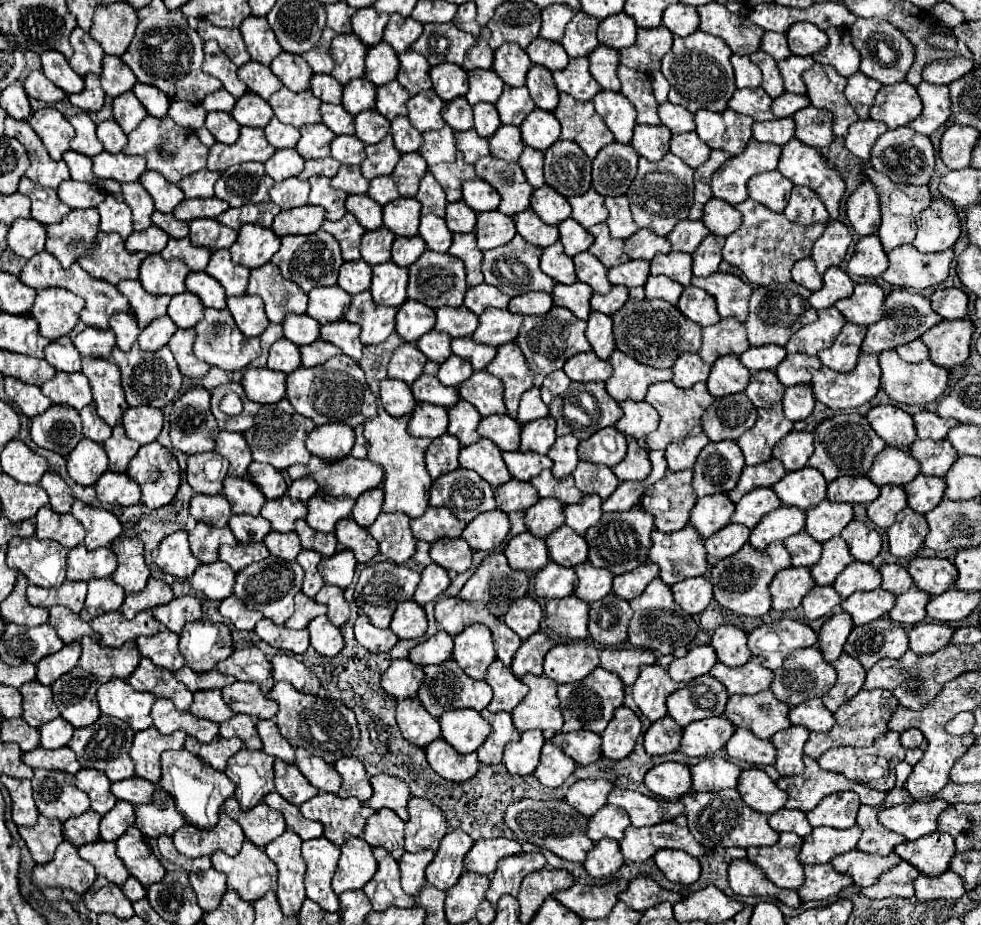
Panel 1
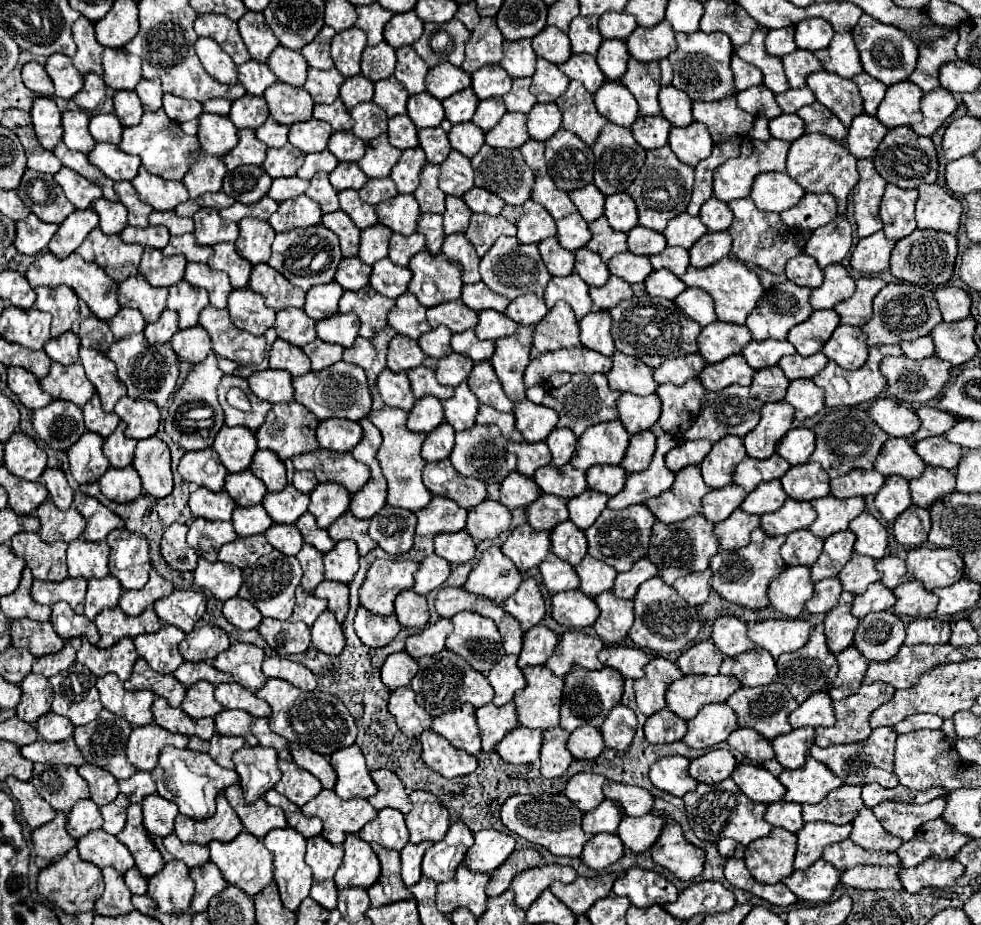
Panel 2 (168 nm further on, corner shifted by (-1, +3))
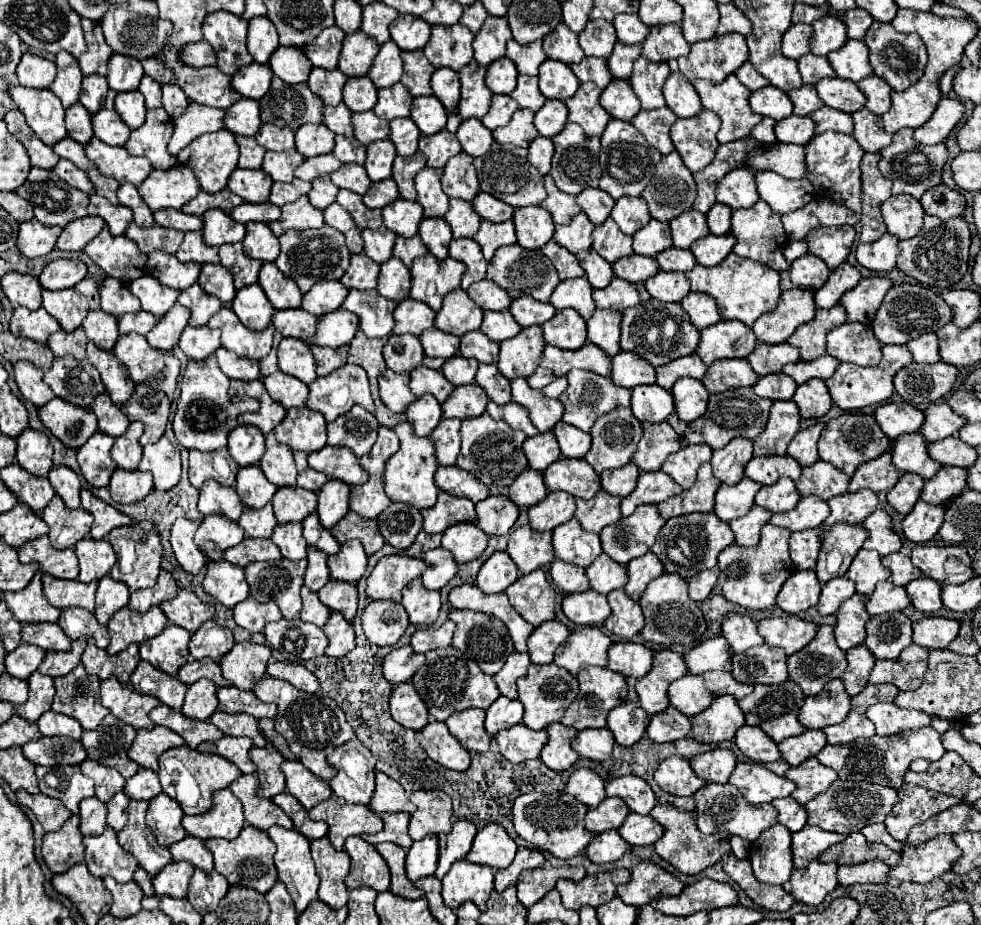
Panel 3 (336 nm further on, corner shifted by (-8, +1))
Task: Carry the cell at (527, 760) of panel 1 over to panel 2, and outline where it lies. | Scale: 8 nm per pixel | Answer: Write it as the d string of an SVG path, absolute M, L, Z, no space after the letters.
M517 726L495 746L495 750L505 762L533 764L539 760L541 742L543 742L541 730L527 730L525 726Z

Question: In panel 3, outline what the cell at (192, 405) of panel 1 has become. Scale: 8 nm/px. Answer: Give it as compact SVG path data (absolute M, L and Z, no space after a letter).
M214 356L206 358L206 360L188 360L184 378L182 378L182 392L178 398L178 410L172 422L176 440L188 448L188 450L202 450L202 452L210 452L210 450L218 450L218 448L226 448L228 444L228 434L230 430L234 430L234 426L238 426L238 408L230 402L228 398L228 376L220 370L218 362Z

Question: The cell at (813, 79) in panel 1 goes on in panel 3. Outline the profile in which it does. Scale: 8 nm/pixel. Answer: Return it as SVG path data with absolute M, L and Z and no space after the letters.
M838 76L822 78L816 84L816 90L818 90L818 94L826 106L848 112L848 114L862 110L866 104L866 98L860 92L860 88L854 82L838 78Z

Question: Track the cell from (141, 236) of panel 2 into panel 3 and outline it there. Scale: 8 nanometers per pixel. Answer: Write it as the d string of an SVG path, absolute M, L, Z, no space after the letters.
M132 222L126 230L126 238L136 242L136 246L144 252L150 254L152 250L162 250L168 254L176 254L184 234L180 230L170 230L162 226L152 226L152 228L140 228L136 222Z

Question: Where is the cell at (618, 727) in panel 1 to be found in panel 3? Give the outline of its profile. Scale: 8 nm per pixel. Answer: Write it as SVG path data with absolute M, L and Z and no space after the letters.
M622 702L608 714L608 728L620 746L634 746L648 726L648 714L636 702Z

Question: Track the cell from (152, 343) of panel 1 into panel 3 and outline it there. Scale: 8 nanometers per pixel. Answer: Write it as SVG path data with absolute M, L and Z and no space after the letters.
M176 304L148 334L146 340L150 346L158 348L158 350L172 350L178 344L178 338L182 334L182 330L188 326L190 320L190 312L186 308L182 308L180 304Z

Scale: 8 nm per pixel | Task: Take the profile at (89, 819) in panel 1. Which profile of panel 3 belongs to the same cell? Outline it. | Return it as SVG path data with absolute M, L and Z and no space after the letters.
M98 798L80 802L80 832L84 836L98 836L106 828L106 804Z

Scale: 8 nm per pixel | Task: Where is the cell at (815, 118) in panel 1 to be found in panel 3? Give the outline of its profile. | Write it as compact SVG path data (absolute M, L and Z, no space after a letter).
M822 106L810 118L816 122L816 134L822 134L826 130L836 130L842 134L852 134L852 116L840 110L834 110L830 106Z

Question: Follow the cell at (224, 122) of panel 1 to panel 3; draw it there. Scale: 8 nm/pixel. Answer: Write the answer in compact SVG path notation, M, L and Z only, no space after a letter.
M222 128L190 142L182 152L178 152L178 162L194 170L204 192L216 194L226 188L230 174L236 170L238 156L236 136Z

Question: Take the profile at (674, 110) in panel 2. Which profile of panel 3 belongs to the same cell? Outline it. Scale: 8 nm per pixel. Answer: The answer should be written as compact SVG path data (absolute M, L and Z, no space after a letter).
M680 72L670 74L670 78L666 80L662 92L664 92L668 108L678 118L692 118L694 114L698 114L702 110L696 88L690 82L686 82L686 78L682 78Z

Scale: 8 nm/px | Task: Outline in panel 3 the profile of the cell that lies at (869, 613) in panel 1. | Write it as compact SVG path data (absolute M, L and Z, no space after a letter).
M890 580L876 586L866 602L866 610L870 616L886 614L886 612L900 612L910 604L910 598L902 586L894 586Z

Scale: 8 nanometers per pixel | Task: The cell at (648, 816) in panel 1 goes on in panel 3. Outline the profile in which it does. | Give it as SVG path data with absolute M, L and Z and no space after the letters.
M620 776L612 778L606 784L606 796L618 796L626 806L636 814L650 814L656 806L656 796L650 784L638 776Z

